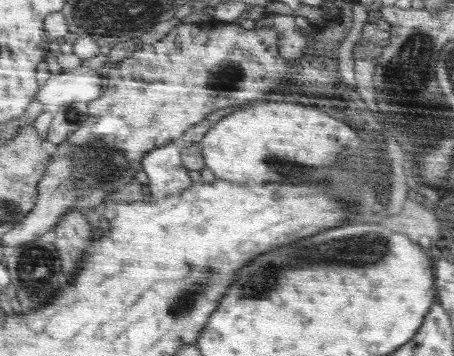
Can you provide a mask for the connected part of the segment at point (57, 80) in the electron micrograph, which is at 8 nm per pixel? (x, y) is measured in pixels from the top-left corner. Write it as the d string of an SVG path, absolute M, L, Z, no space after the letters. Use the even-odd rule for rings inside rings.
M74 68L58 75L50 75L45 84L40 86L38 101L52 106L70 104L76 101L90 103L103 95L102 80L104 74L100 69Z

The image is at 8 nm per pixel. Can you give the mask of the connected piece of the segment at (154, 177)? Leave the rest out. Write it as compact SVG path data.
M171 141L164 144L163 147L155 148L154 151L147 152L142 160L144 174L148 176L148 188L150 189L150 197L160 200L168 195L180 194L192 186L192 178L188 176L188 167L184 168L180 162L180 154L178 154L178 146L176 142Z

